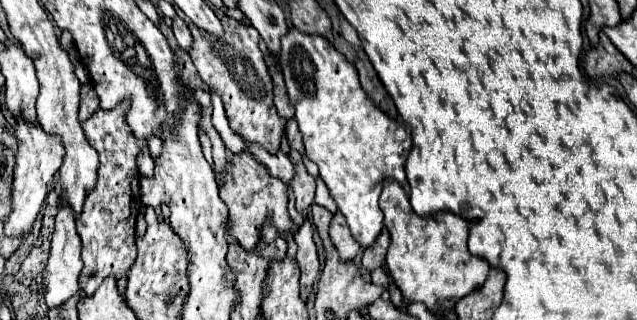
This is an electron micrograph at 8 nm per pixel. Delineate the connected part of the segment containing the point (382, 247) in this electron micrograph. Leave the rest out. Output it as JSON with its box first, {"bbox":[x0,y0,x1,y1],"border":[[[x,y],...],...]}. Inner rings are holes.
{"bbox":[363,228,391,274],"border":[[[383,228],[381,232],[381,238],[377,238],[377,246],[373,246],[373,250],[365,250],[363,252],[363,268],[371,274],[375,268],[383,266],[385,262],[385,254],[389,250],[389,242],[391,242],[391,236],[389,232]]]}

